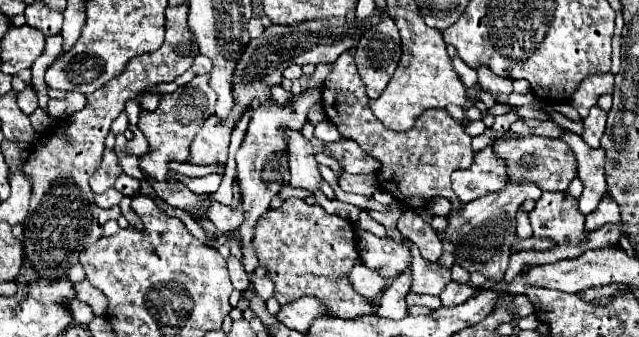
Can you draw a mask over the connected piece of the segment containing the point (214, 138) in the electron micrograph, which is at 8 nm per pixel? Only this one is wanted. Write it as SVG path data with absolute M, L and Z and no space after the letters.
M210 117L198 131L196 139L190 145L190 165L226 165L228 143L232 127L230 123L218 123Z

